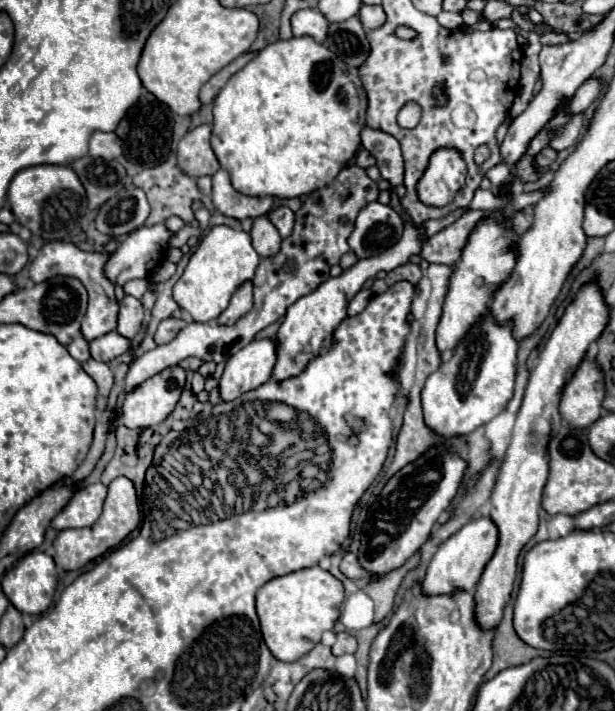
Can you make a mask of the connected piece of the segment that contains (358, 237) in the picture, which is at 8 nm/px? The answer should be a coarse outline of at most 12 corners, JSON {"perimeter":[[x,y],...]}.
{"perimeter":[[374,201],[358,213],[348,245],[358,259],[394,247],[404,223]]}

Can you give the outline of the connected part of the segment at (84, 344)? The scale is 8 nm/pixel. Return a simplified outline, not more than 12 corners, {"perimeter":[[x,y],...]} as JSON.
{"perimeter":[[82,335],[74,337],[68,345],[76,361],[90,359],[88,341]]}

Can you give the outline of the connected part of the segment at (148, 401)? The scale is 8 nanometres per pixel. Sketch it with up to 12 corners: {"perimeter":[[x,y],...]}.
{"perimeter":[[168,367],[134,387],[122,405],[130,429],[162,423],[186,383]]}

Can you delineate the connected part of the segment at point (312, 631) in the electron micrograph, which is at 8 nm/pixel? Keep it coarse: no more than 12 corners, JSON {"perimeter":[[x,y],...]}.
{"perimeter":[[320,567],[264,583],[260,631],[292,663],[334,629],[342,583]]}

